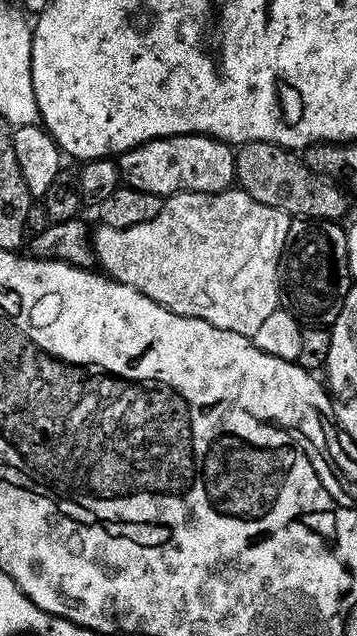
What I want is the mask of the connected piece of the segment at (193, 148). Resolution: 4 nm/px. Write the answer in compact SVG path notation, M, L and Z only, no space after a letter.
M167 136L164 140L149 140L119 157L121 179L130 188L162 198L178 196L180 192L219 194L237 184L237 157L230 145L212 136Z

